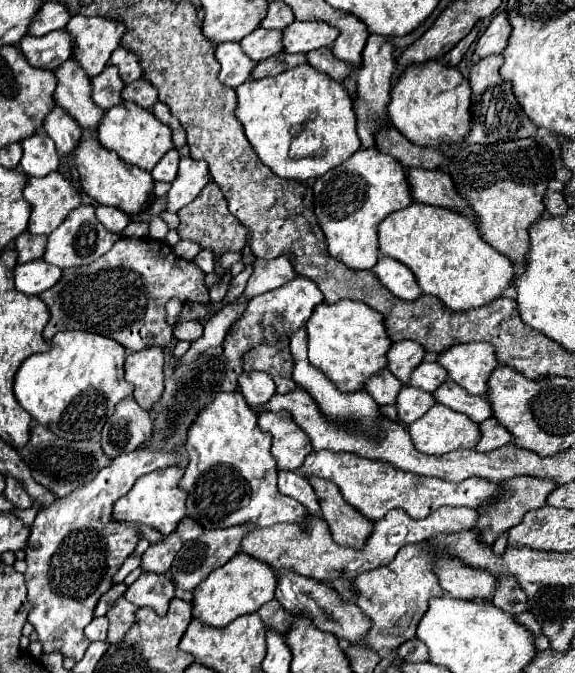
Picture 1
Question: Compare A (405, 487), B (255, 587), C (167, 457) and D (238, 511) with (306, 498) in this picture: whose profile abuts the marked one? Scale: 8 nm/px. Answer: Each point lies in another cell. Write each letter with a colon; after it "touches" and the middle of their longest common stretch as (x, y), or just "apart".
A: touches (302, 474)
B: apart
C: apart
D: touches (290, 496)

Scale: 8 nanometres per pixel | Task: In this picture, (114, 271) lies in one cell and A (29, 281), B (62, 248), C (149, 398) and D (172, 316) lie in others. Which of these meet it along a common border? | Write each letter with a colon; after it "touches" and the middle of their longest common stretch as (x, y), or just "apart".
A: touches (53, 285)
B: touches (106, 252)
C: touches (145, 347)
D: touches (164, 309)

